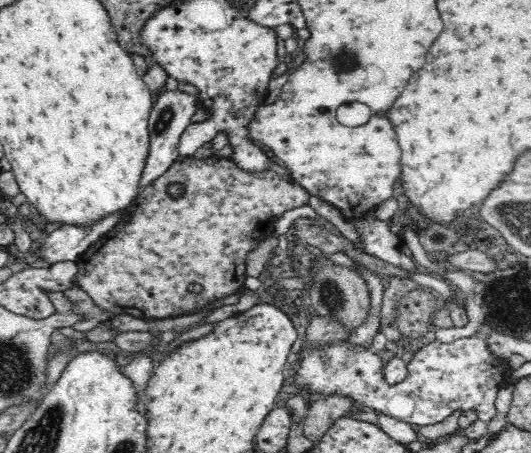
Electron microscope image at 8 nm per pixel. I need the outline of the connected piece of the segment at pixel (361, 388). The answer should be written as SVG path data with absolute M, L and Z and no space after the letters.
M483 324L481 336L463 337L443 343L435 340L428 344L422 344L417 351L413 353L412 359L407 363L406 378L395 385L385 383L382 369L383 365L372 347L360 349L360 347L350 347L346 340L321 347L321 349L302 349L299 352L299 369L297 369L298 387L297 389L310 389L313 393L330 394L339 392L351 396L351 399L359 401L365 406L374 410L379 410L385 415L398 419L405 423L416 423L417 425L431 425L447 419L457 408L464 410L475 410L477 418L484 422L489 422L496 414L493 401L497 391L507 387L511 381L511 372L513 369L506 366L503 358L495 357L486 346L485 340L489 332L493 332L486 324Z

